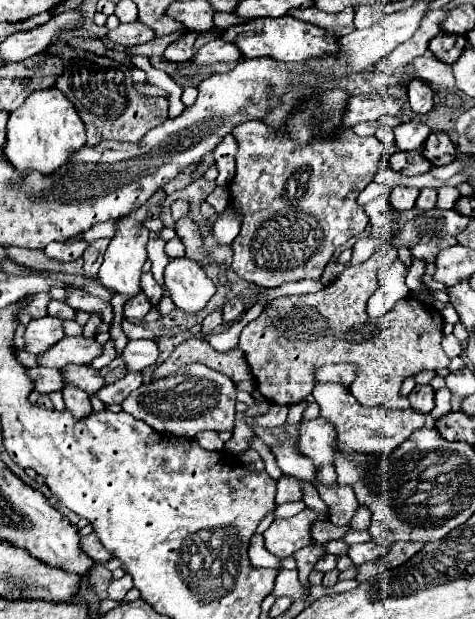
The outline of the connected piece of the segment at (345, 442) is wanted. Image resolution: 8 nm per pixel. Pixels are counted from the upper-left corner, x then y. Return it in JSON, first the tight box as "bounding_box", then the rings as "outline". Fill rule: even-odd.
{"bounding_box":[314,383,424,457],"outline":[[[326,383],[314,387],[314,399],[320,405],[320,415],[328,417],[330,423],[336,423],[338,445],[344,453],[364,453],[364,455],[384,455],[390,457],[396,447],[400,447],[416,429],[424,427],[424,413],[416,409],[384,409],[384,407],[360,407],[356,397],[336,383]]]}

